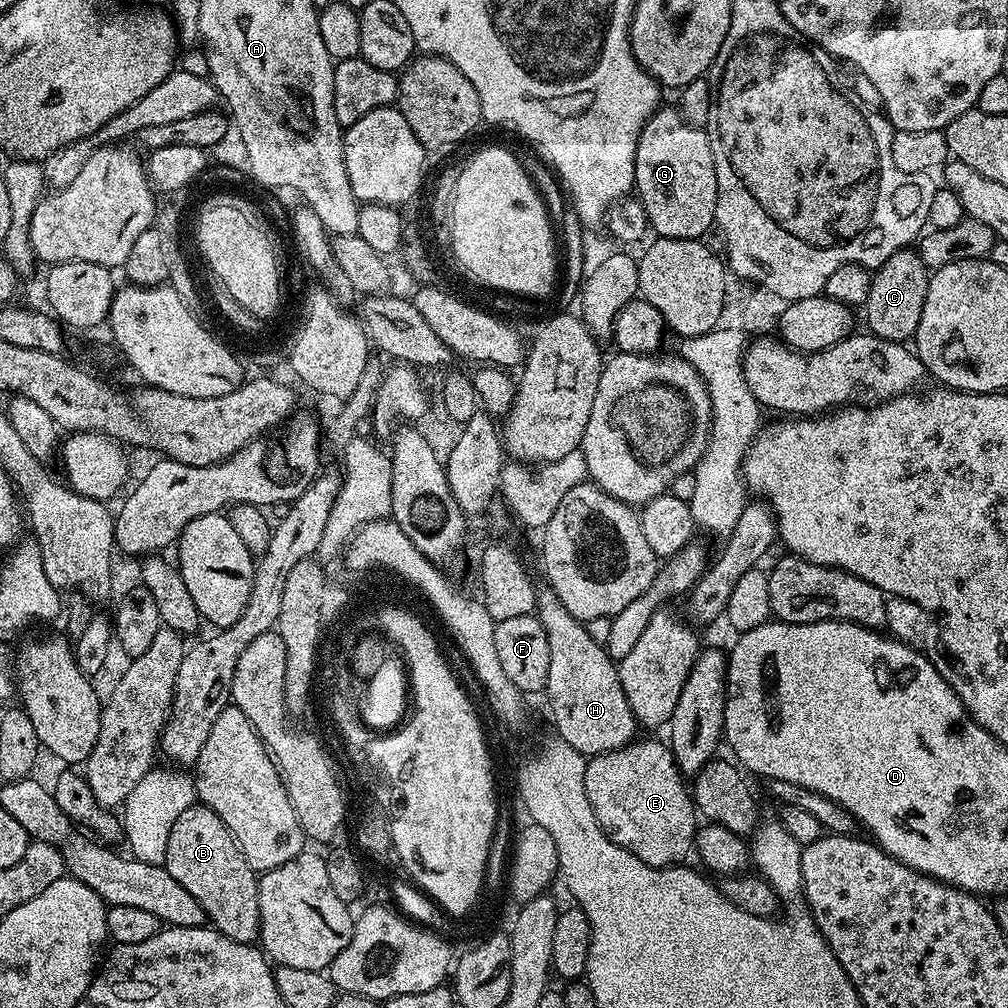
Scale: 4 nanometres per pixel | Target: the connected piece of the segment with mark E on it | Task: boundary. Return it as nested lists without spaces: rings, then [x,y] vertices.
[[[637,738],[632,743],[622,746],[613,752],[604,752],[601,756],[593,756],[586,763],[584,785],[586,798],[594,810],[594,818],[602,826],[602,830],[618,846],[630,850],[634,858],[646,862],[655,868],[671,868],[679,865],[694,848],[698,831],[698,813],[692,802],[692,793],[680,767],[676,765],[676,756],[671,747],[663,739],[643,740]]]

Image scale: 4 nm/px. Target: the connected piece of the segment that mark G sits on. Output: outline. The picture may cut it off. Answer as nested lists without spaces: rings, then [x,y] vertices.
[[[657,107],[655,114],[642,126],[642,134],[638,138],[638,150],[636,151],[636,183],[634,185],[635,195],[638,197],[641,206],[645,210],[648,219],[648,227],[652,232],[656,231],[657,237],[678,238],[679,240],[698,240],[707,237],[708,231],[713,231],[716,223],[716,207],[718,206],[718,178],[714,170],[714,154],[712,153],[712,138],[704,128],[695,128],[684,120],[684,115],[675,107]]]

